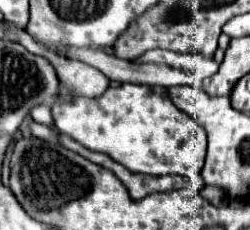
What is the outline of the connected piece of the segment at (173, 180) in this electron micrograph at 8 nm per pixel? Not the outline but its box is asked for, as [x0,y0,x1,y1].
[52,127,188,199]

